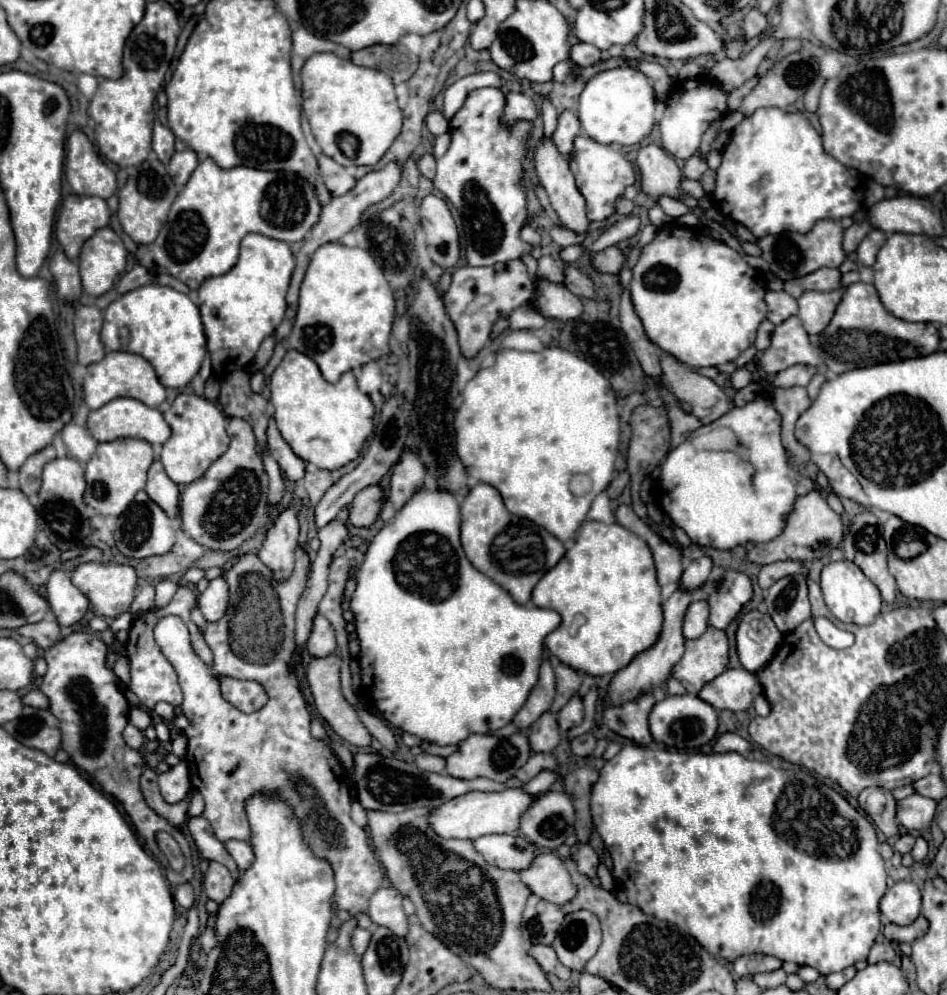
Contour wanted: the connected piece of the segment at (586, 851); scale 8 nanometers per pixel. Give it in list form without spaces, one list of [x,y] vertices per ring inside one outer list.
[[[586,843],[586,845],[580,845],[578,851],[576,851],[576,865],[578,865],[578,871],[590,879],[596,877],[596,867],[598,867],[598,855],[596,851]]]

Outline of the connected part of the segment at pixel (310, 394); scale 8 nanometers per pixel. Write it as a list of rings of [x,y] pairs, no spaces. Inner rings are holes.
[[[288,349],[272,373],[268,387],[272,393],[270,401],[276,409],[276,425],[300,459],[332,471],[360,455],[366,437],[374,429],[374,405],[370,397],[358,389],[350,371],[344,373],[338,383],[328,383],[310,357]]]

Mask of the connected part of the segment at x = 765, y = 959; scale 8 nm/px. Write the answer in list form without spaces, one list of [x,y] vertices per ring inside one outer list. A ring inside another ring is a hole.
[[[744,955],[734,961],[734,971],[738,977],[750,977],[764,971],[776,971],[782,967],[782,961],[768,955]]]

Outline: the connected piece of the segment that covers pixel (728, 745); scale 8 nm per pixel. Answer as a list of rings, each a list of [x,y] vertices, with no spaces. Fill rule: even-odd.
[[[724,733],[724,735],[720,735],[716,739],[716,743],[714,743],[714,751],[716,753],[736,751],[736,753],[740,753],[744,757],[752,757],[752,745],[746,739],[742,739],[740,735],[736,735],[736,733]]]

